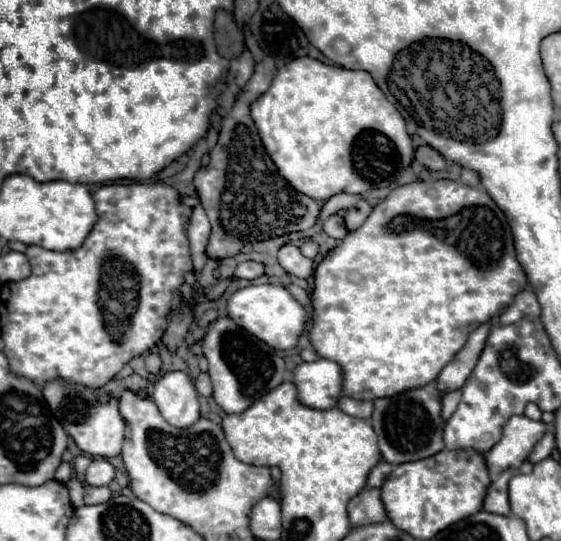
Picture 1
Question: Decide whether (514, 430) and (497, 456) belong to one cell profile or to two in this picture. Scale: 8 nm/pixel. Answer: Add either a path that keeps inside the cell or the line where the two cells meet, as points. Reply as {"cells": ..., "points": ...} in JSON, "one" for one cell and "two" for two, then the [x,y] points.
{"cells":"one","points":[[510,444]]}

